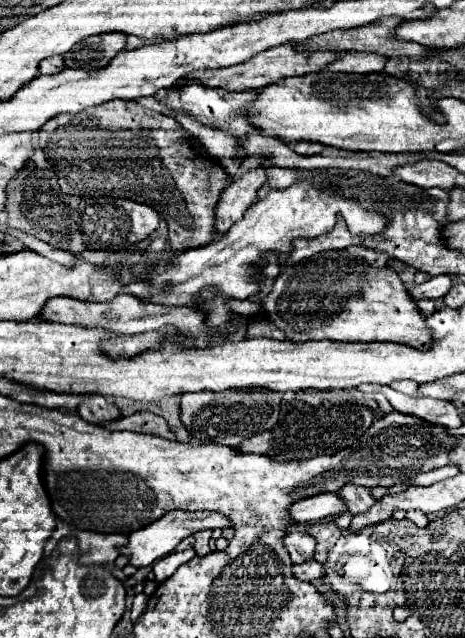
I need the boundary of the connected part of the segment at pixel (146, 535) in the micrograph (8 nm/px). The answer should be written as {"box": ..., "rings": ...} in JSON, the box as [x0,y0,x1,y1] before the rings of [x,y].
{"box":[120,510,230,568],"rings":[[[172,510],[168,514],[164,514],[162,518],[158,518],[156,522],[130,532],[128,536],[128,544],[120,546],[120,554],[130,558],[130,566],[142,568],[142,566],[150,566],[152,562],[156,562],[158,558],[170,554],[180,540],[184,540],[186,536],[192,536],[198,530],[214,530],[214,528],[226,528],[230,526],[230,520],[218,512],[208,512],[208,510],[196,510],[196,512],[182,512],[182,510]]]}

